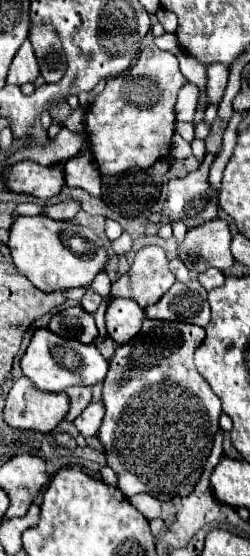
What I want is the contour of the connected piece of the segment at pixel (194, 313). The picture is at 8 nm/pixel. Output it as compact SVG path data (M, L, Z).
M191 280L187 284L175 282L159 302L147 306L145 314L153 320L205 326L209 322L207 290L197 280Z

